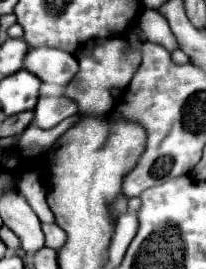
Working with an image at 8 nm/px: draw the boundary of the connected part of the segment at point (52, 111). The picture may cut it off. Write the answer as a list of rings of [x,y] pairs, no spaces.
[[[41,96],[37,106],[35,106],[33,124],[37,128],[49,130],[49,128],[55,128],[59,122],[63,122],[65,118],[75,116],[77,112],[79,112],[77,104],[73,100],[67,100],[65,96],[59,96],[59,98]]]

